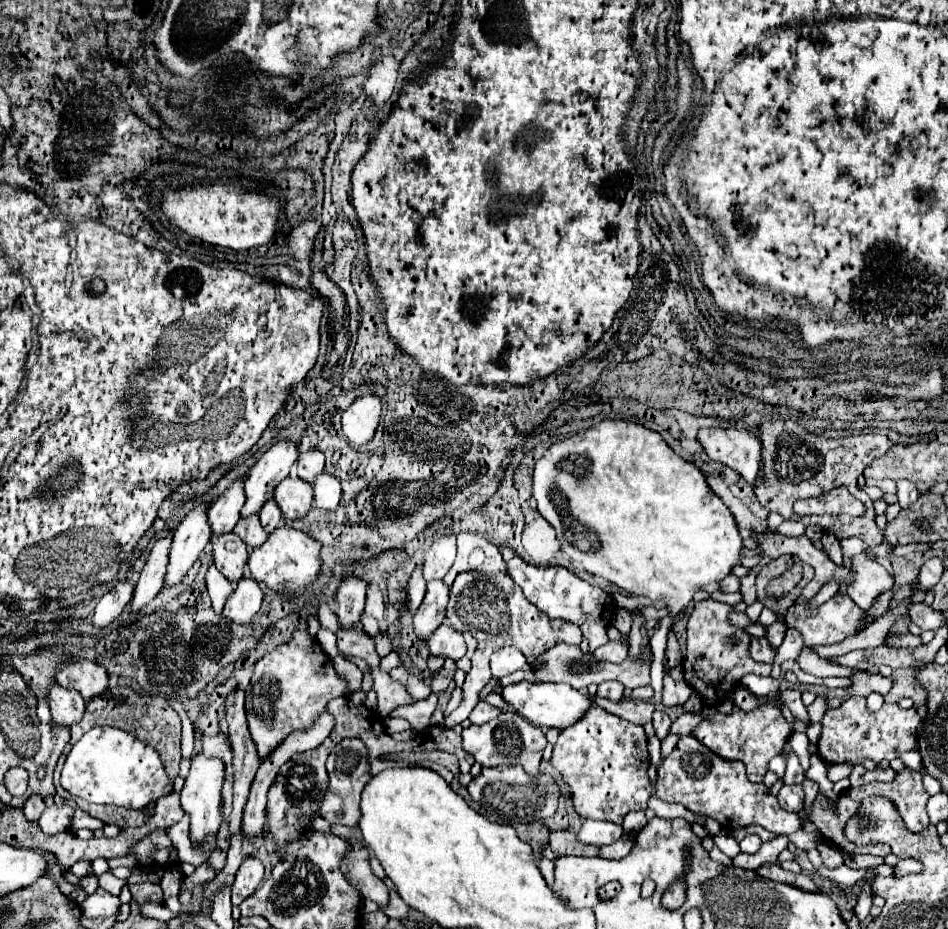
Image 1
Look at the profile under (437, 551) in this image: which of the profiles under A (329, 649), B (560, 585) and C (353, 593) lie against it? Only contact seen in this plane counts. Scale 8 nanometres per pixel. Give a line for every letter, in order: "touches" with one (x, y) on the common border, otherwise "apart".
A: apart
B: apart
C: apart

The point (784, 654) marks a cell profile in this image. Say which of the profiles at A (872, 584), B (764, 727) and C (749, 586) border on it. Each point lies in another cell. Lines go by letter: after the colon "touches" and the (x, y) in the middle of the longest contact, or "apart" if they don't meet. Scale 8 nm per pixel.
A: apart
B: apart
C: apart

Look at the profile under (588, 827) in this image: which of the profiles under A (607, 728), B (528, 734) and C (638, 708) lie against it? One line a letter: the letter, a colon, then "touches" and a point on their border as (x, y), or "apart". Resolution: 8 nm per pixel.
A: touches (603, 819)
B: apart
C: apart

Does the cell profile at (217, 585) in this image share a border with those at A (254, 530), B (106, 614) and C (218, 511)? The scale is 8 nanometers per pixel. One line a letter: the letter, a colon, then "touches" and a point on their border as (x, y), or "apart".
A: apart
B: apart
C: apart

